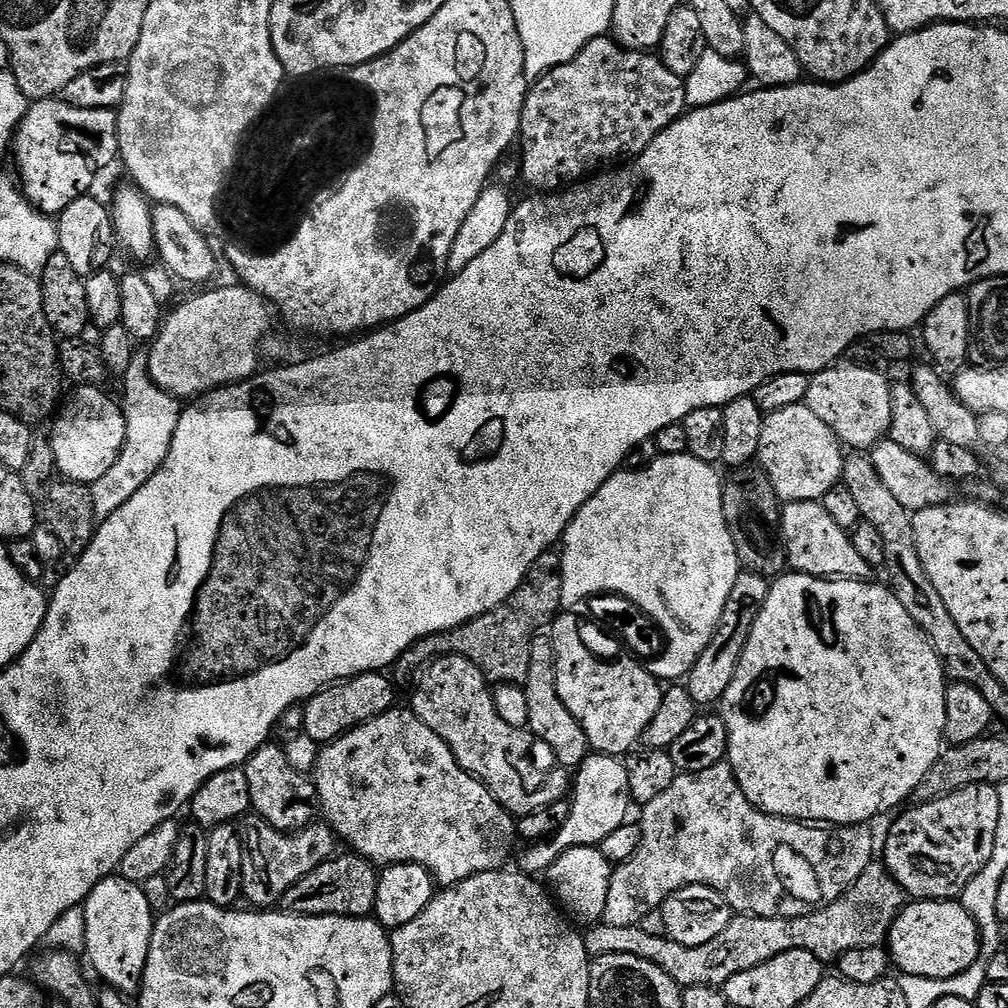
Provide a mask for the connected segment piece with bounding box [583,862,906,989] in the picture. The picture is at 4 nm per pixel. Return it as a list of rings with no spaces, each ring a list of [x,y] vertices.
[[[873,862],[833,904],[826,904],[798,918],[762,918],[761,916],[733,915],[732,920],[710,942],[702,946],[682,946],[667,936],[646,934],[638,926],[610,926],[599,923],[583,933],[584,945],[589,957],[599,958],[606,954],[630,954],[658,966],[681,989],[694,986],[714,988],[730,982],[734,974],[742,970],[754,970],[762,962],[770,962],[786,950],[810,950],[819,960],[839,961],[850,950],[879,948],[887,941],[892,924],[899,918],[906,903],[906,893],[884,867],[883,863]]]

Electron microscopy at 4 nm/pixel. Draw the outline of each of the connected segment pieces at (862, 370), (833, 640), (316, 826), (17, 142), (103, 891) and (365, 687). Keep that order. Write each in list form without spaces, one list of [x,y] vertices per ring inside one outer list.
[[[844,358],[811,377],[804,403],[853,451],[868,452],[888,436],[893,420],[892,384],[885,376],[879,369],[862,367]]]
[[[789,571],[787,574],[781,575],[779,578],[771,581],[766,602],[762,606],[762,610],[750,630],[750,638],[742,650],[742,658],[738,662],[738,670],[734,674],[734,682],[730,682],[730,690],[726,690],[724,699],[718,705],[719,711],[726,722],[726,730],[728,731],[727,763],[731,764],[734,770],[736,781],[742,790],[742,794],[746,794],[746,798],[755,808],[759,808],[761,812],[768,813],[769,816],[783,816],[785,820],[815,822],[820,826],[868,824],[872,822],[875,816],[880,816],[883,812],[890,811],[891,808],[897,807],[896,809],[899,809],[901,807],[899,804],[904,799],[907,801],[911,797],[912,791],[918,786],[918,782],[922,782],[922,778],[926,778],[926,773],[930,770],[930,766],[934,766],[934,762],[939,758],[946,744],[944,731],[946,730],[946,690],[948,689],[948,685],[949,681],[946,679],[944,664],[938,658],[934,646],[928,641],[928,635],[920,629],[918,622],[914,622],[914,618],[910,618],[910,613],[907,612],[906,606],[902,606],[902,602],[891,587],[877,582],[847,580],[843,578],[821,578],[819,576],[807,576],[801,572]]]
[[[248,818],[243,821],[244,861],[242,862],[242,878],[246,882],[256,880],[256,904],[260,910],[268,910],[279,905],[280,900],[310,870],[318,870],[327,860],[337,855],[338,837],[331,827],[324,822],[313,822],[307,828],[295,832],[280,832],[271,828],[267,822],[259,818]]]
[[[52,97],[50,99],[33,101],[29,105],[28,112],[25,114],[22,122],[16,130],[16,137],[13,140],[12,156],[14,164],[16,160],[18,166],[16,172],[21,185],[21,191],[24,193],[27,200],[44,215],[58,216],[66,206],[76,201],[79,197],[87,195],[92,190],[91,187],[93,186],[99,172],[104,171],[106,168],[110,167],[113,162],[116,162],[119,159],[119,152],[120,143],[118,142],[117,116],[113,109],[82,110],[80,107],[70,106],[62,98]]]
[[[119,874],[108,876],[85,898],[87,963],[92,963],[91,971],[104,979],[107,987],[121,994],[139,993],[140,983],[146,970],[146,958],[150,954],[150,938],[154,913],[141,885],[130,882]]]
[[[383,671],[367,672],[361,676],[353,676],[351,680],[341,680],[329,684],[327,688],[321,688],[303,705],[303,735],[323,746],[352,732],[359,724],[365,724],[378,718],[383,712],[389,712],[397,703],[396,692],[384,676],[387,675]]]

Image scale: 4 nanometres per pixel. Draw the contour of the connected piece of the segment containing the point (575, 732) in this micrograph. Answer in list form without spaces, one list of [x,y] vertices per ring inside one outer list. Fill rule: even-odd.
[[[537,635],[536,639],[532,641],[530,674],[522,687],[526,694],[526,702],[530,705],[528,728],[531,735],[539,743],[541,740],[556,755],[555,763],[559,767],[565,770],[576,770],[590,753],[588,739],[586,730],[582,730],[578,718],[574,718],[574,714],[570,714],[570,710],[566,710],[562,698],[558,698],[556,655],[552,649],[552,641],[547,635]]]

